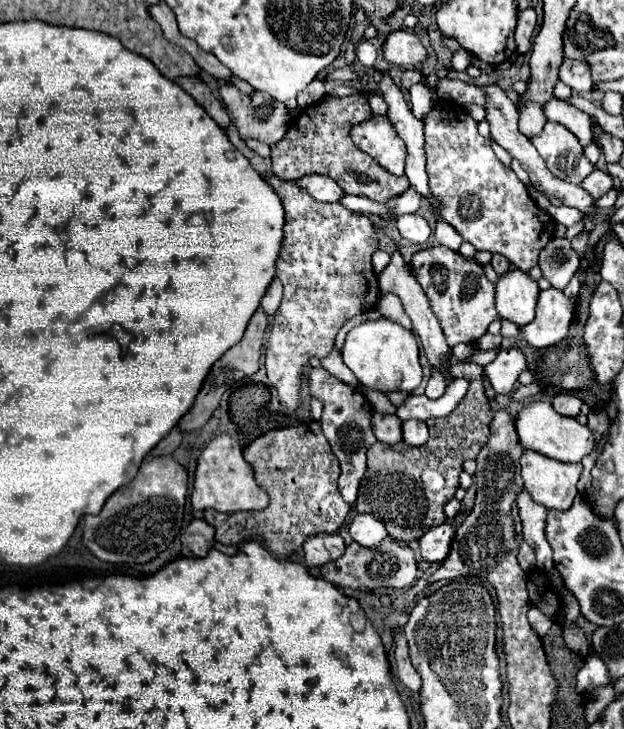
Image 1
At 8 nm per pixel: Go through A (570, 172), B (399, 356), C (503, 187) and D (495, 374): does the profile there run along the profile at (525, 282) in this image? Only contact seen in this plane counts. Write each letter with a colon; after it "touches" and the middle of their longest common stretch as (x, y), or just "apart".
A: apart
B: apart
C: touches (520, 270)
D: apart

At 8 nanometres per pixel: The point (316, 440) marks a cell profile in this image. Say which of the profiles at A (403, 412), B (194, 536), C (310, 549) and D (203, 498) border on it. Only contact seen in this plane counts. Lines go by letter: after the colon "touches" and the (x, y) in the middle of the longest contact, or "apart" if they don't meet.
A: apart
B: touches (212, 527)
C: touches (318, 534)
D: touches (258, 485)

